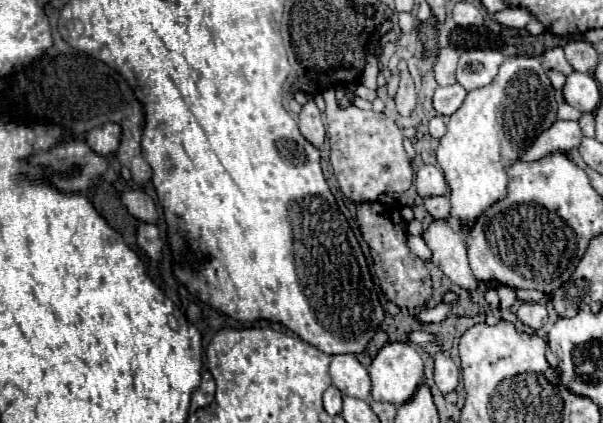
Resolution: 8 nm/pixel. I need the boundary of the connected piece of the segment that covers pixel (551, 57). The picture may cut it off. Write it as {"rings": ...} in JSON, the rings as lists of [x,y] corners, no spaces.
{"rings":[[[558,46],[558,48],[552,48],[552,50],[548,50],[546,54],[544,54],[544,68],[546,70],[550,70],[550,68],[554,68],[554,70],[558,70],[558,72],[562,72],[564,76],[566,74],[570,74],[574,68],[570,66],[570,62],[566,60],[566,56],[564,56],[564,50]]]}

